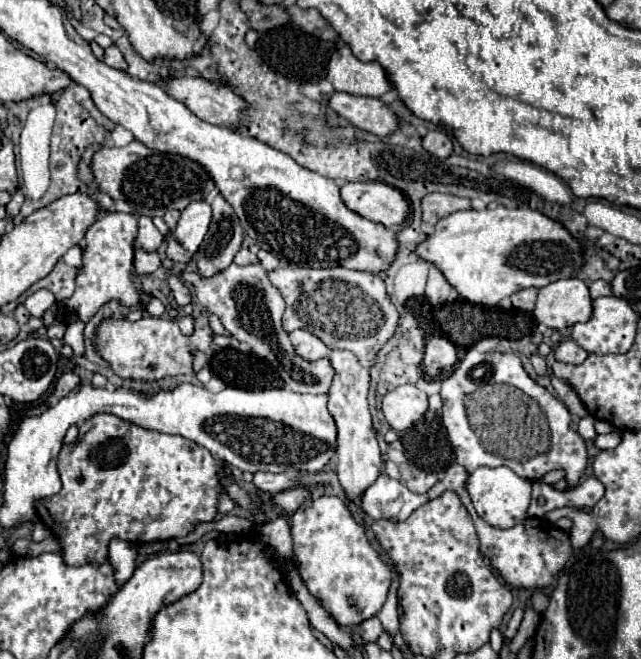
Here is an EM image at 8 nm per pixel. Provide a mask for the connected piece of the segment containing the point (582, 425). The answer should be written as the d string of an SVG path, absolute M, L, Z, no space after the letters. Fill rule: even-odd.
M587 415L587 417L583 417L579 423L577 423L577 431L579 431L579 435L583 437L583 439L587 439L587 441L593 441L595 437L597 437L597 433L595 433L595 427L593 427L593 417L591 415Z

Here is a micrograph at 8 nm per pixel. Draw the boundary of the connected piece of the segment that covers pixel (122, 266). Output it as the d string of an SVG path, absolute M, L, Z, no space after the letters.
M105 213L87 229L83 243L83 265L77 273L77 289L63 303L69 311L75 311L81 321L89 321L95 315L95 311L107 301L121 301L127 307L141 303L141 297L131 281L135 237L137 219L131 213Z

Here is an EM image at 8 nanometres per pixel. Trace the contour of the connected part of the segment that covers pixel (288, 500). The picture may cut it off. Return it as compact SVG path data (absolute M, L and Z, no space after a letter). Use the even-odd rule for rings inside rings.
M295 487L295 489L289 489L289 491L281 491L277 495L271 497L271 503L275 503L277 507L281 507L285 513L293 515L293 511L297 511L305 499L311 495L311 489L307 487Z

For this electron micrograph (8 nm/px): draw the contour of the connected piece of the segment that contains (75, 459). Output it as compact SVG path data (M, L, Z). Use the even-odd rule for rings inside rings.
M99 413L93 419L87 419L81 425L81 459L79 455L75 455L77 443L73 445L65 445L59 453L59 461L57 461L57 469L61 475L61 491L57 495L51 495L47 499L41 499L37 503L37 513L41 523L45 523L45 527L51 529L53 535L57 535L59 543L61 543L61 555L65 559L65 563L69 565L81 565L81 563L103 563L107 557L107 545L111 539L121 539L127 541L131 545L139 545L139 543L153 543L153 541L169 541L175 537L185 537L197 523L203 521L213 521L215 513L217 513L217 499L221 493L225 493L223 485L219 483L217 471L219 471L219 461L205 451L205 447L197 445L197 443L189 443L189 439L181 439L181 435L165 435L159 431L145 431L145 427L137 427L135 423L125 423L125 419L117 417L117 415L109 415L109 413Z

